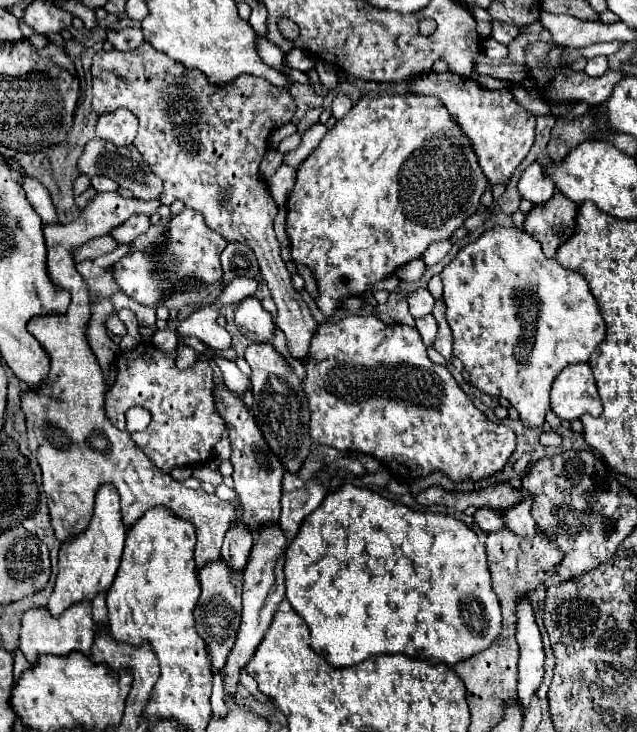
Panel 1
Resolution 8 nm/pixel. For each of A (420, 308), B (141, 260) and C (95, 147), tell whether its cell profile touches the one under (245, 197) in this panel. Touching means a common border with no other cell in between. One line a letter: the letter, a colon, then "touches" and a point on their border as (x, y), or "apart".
A: apart
B: touches (207, 224)
C: touches (150, 168)

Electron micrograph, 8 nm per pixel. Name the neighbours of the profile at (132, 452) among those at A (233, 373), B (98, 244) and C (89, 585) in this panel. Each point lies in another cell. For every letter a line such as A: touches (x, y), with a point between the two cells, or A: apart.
A: apart
B: touches (85, 242)
C: touches (92, 509)

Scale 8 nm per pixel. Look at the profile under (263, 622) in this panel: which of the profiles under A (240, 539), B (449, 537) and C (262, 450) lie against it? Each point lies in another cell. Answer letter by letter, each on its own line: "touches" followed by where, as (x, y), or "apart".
A: touches (250, 551)
B: touches (283, 569)
C: touches (267, 523)

